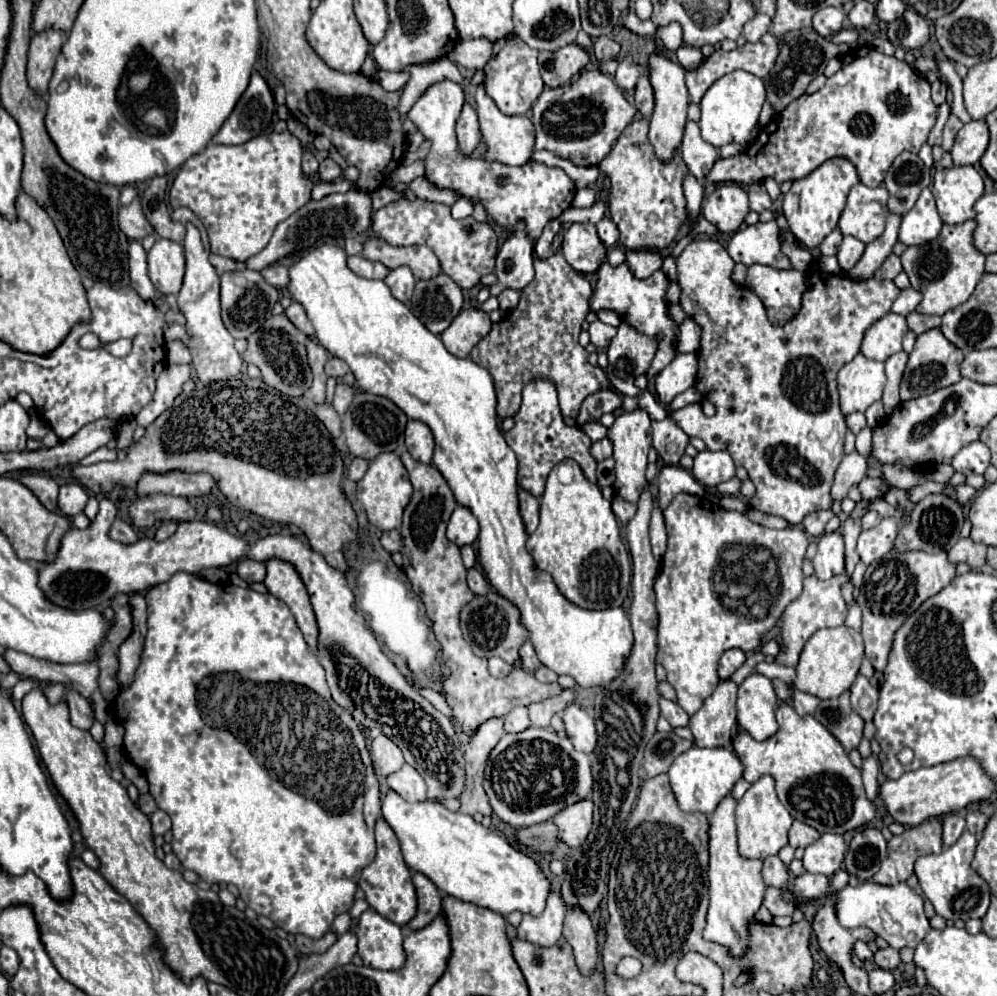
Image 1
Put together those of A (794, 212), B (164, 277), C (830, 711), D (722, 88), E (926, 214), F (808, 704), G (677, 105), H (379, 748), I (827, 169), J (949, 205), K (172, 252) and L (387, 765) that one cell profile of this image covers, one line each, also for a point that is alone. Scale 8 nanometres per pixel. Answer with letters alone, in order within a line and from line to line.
A I
B K
C
D
E
F
G
H L
J

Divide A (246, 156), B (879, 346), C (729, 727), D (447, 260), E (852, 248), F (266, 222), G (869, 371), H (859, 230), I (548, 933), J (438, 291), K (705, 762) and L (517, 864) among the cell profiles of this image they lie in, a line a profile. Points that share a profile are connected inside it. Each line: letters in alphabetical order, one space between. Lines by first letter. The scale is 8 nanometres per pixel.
A F
B
C
D
E
G
H
I
J
K
L

